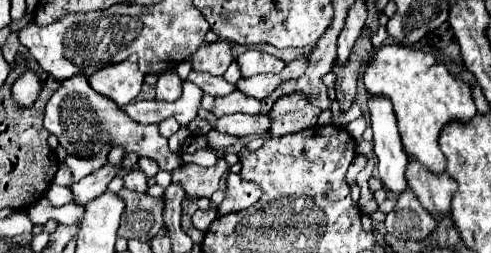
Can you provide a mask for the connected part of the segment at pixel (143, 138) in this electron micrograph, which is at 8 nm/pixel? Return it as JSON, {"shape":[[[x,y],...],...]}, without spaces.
{"shape":[[[75,75],[71,79],[61,81],[61,87],[53,93],[45,109],[45,129],[59,139],[59,145],[69,155],[79,155],[87,159],[97,155],[105,145],[123,147],[125,153],[135,153],[137,157],[149,157],[157,161],[161,171],[173,171],[181,165],[181,155],[169,149],[167,137],[159,135],[159,125],[143,125],[135,123],[117,103],[93,91],[87,83],[85,75]]]}

